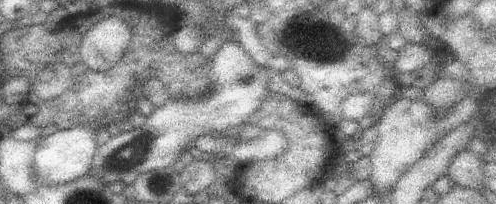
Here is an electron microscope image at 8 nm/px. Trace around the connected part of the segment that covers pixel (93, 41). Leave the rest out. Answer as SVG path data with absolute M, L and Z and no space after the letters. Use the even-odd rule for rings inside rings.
M107 17L95 23L79 45L80 59L91 72L111 69L127 51L132 30L117 17Z

